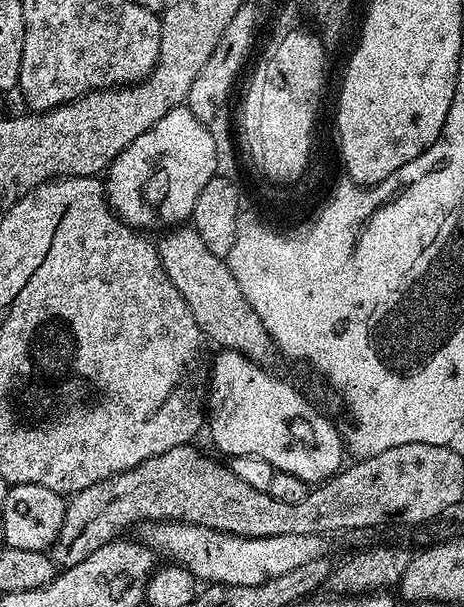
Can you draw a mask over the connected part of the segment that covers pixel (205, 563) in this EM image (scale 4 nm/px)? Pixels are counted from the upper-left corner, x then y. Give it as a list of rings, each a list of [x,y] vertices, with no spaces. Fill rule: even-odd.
[[[143,523],[140,524],[140,542],[144,543],[158,556],[166,555],[166,560],[176,566],[186,567],[202,584],[226,583],[227,585],[263,585],[263,581],[271,581],[291,569],[299,569],[299,565],[307,565],[307,561],[326,558],[330,553],[330,540],[324,535],[303,535],[287,533],[279,537],[259,537],[245,539],[242,535],[230,535],[228,531],[216,531],[210,527],[200,527],[190,523]]]

